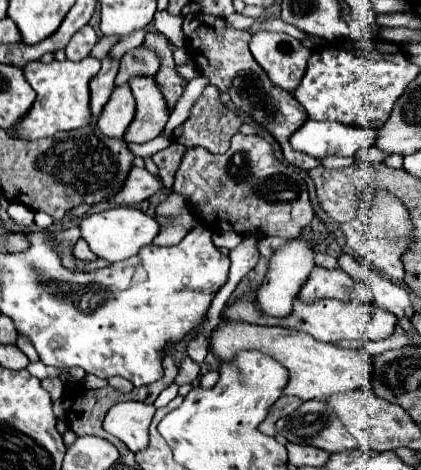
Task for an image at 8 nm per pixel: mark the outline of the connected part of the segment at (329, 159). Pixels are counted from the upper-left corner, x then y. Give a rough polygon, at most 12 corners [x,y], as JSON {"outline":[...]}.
{"outline":[[327,156],[321,159],[324,168],[349,167],[355,157]]}

